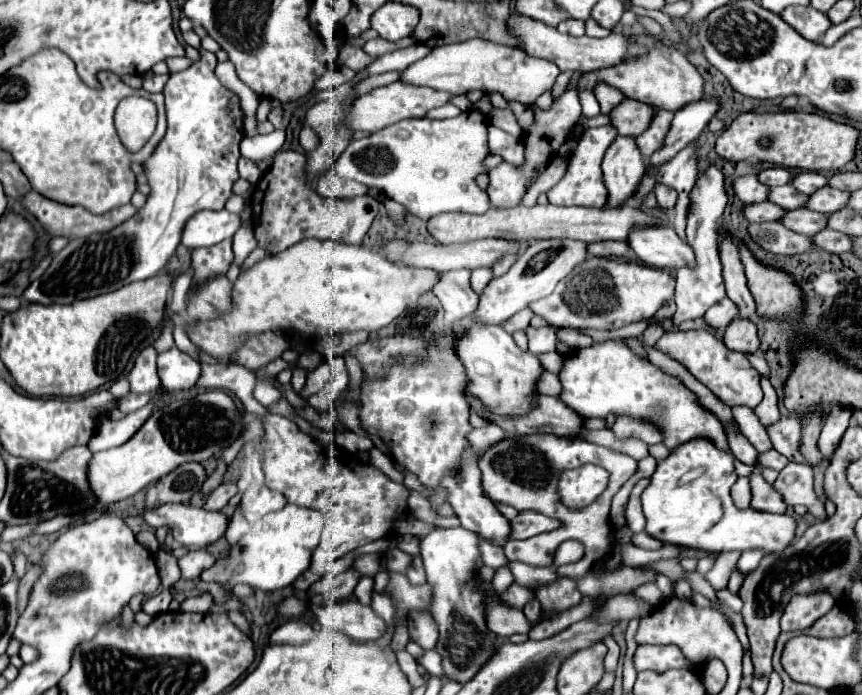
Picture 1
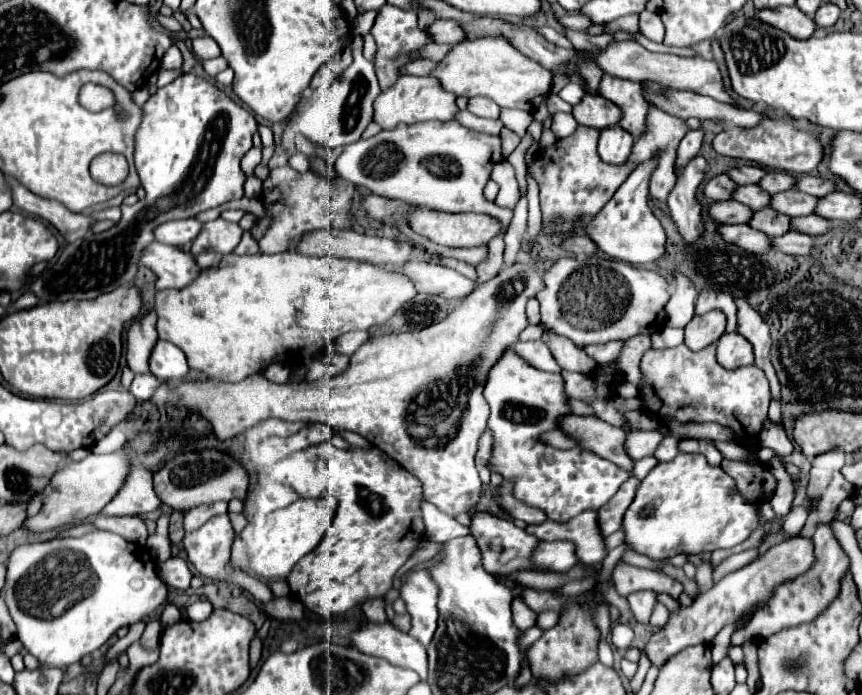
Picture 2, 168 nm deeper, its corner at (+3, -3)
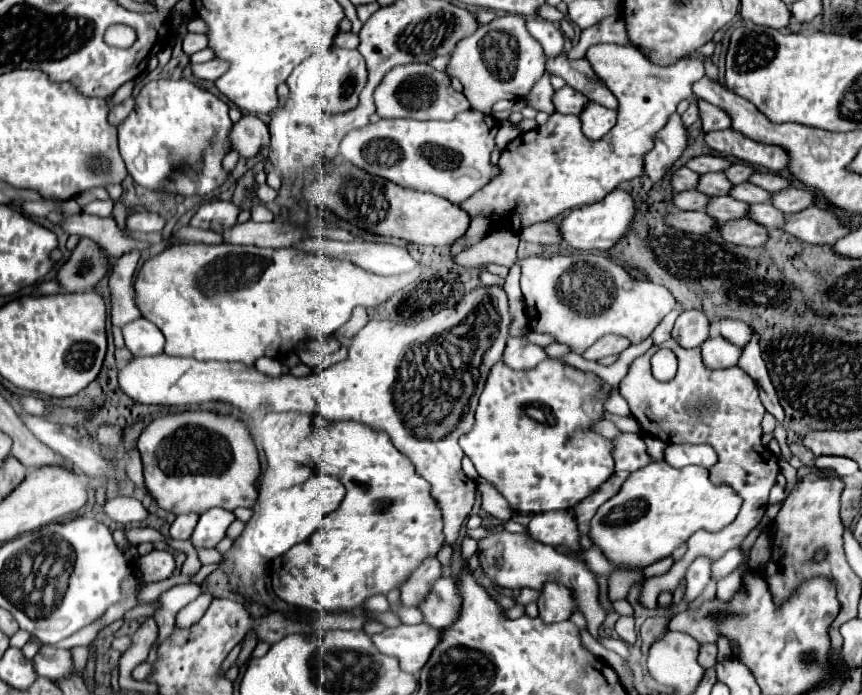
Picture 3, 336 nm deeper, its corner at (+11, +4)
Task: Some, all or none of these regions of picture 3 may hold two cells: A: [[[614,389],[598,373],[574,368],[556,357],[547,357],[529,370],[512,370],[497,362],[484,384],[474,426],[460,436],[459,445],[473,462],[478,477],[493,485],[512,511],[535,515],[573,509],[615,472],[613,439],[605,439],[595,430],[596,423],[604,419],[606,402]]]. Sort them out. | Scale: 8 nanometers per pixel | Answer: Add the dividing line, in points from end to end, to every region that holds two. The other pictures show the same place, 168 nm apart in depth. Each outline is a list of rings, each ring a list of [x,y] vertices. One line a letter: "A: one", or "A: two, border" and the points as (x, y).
A: one

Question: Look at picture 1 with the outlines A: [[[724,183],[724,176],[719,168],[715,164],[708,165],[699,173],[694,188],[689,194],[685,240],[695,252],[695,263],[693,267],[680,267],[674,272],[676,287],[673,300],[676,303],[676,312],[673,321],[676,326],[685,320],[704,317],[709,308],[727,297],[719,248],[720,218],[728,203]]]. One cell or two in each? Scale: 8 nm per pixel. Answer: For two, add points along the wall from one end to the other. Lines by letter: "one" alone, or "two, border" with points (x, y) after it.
A: one

